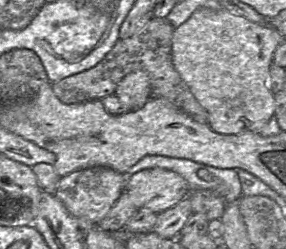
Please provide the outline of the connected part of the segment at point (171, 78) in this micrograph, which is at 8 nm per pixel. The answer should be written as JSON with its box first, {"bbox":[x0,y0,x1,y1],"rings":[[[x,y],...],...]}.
{"bbox":[52,17,208,124],"rings":[[[153,17],[139,32],[127,39],[118,39],[115,46],[96,66],[86,71],[68,76],[52,84],[58,99],[65,104],[76,104],[91,100],[101,100],[115,93],[119,82],[129,73],[143,70],[149,74],[152,97],[166,98],[177,108],[199,123],[208,124],[208,113],[197,101],[188,85],[177,72],[172,61],[172,37],[175,28],[164,18]]]}

